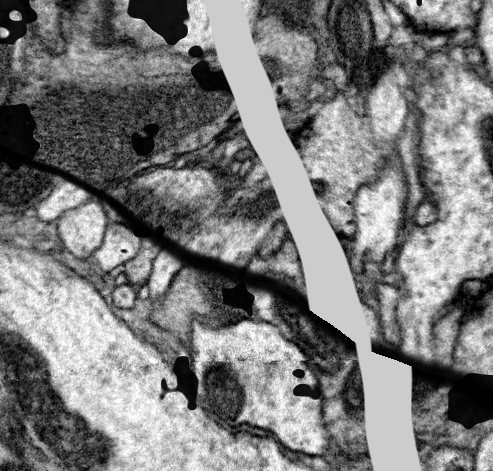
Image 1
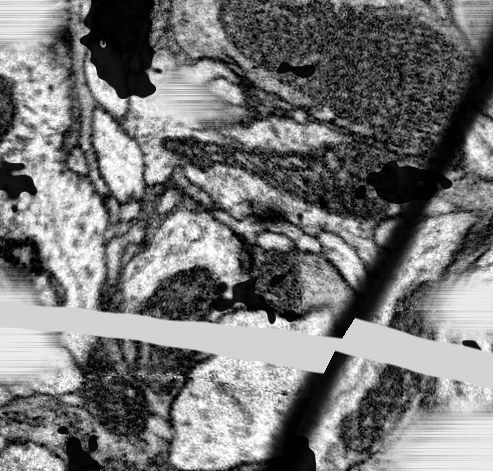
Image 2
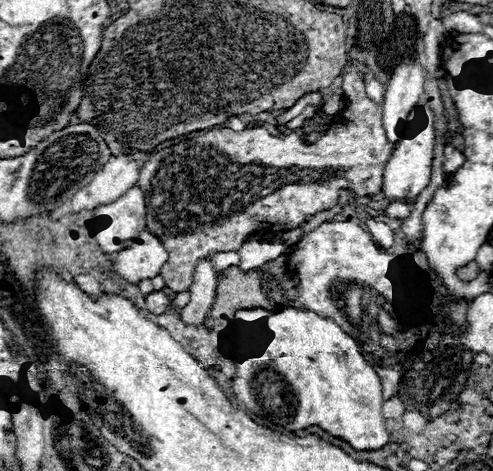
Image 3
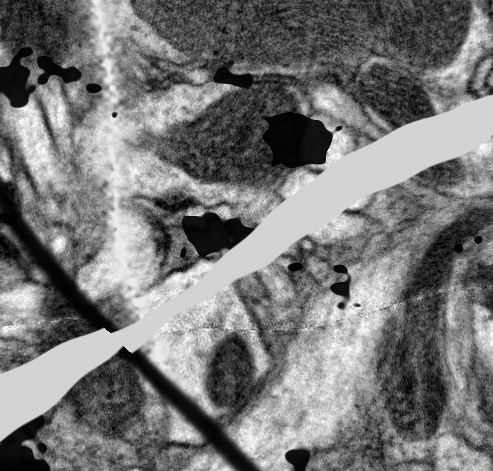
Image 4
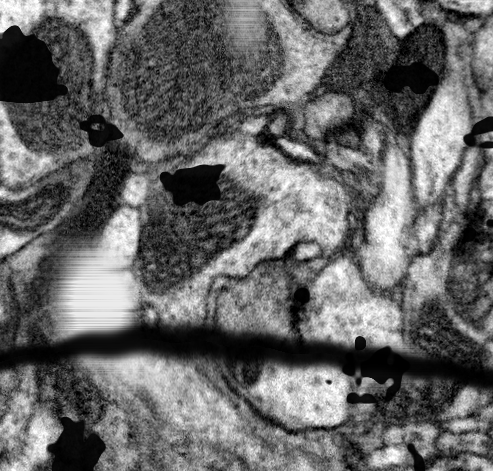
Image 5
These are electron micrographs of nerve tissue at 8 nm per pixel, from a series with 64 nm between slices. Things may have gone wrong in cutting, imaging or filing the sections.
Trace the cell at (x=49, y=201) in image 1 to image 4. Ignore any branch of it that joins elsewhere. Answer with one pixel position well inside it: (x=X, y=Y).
(x=328, y=97)

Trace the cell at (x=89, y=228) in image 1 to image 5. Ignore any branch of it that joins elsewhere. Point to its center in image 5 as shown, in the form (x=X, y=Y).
(x=118, y=243)

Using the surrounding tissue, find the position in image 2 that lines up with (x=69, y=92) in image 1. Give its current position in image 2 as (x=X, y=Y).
(x=415, y=39)

